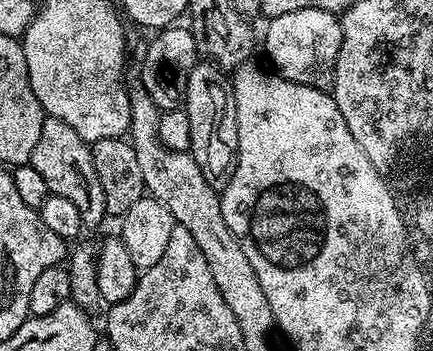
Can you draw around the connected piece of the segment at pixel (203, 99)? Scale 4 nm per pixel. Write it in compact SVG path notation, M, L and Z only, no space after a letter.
M197 64L186 82L186 100L183 107L190 120L190 153L202 168L202 176L217 192L224 189L238 152L238 116L229 75L215 64Z

